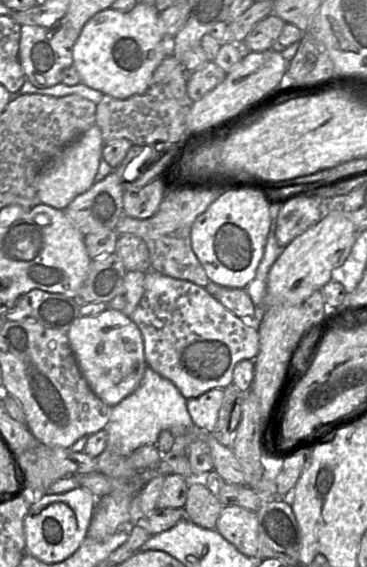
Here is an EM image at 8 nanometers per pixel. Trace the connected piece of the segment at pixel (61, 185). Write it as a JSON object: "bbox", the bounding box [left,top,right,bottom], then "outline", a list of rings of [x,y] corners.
{"bbox":[37,124,103,210],"outline":[[[97,124],[92,125],[76,141],[64,147],[39,175],[37,184],[38,202],[64,210],[78,195],[90,189],[95,183],[103,147],[101,129]]]}

